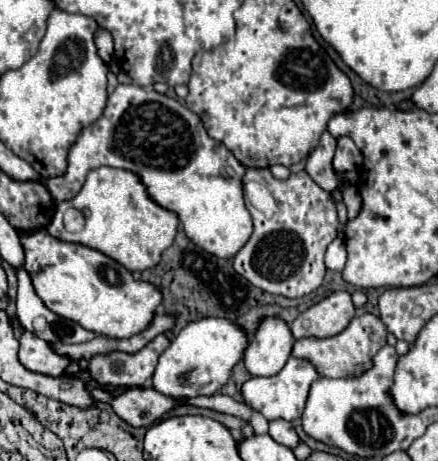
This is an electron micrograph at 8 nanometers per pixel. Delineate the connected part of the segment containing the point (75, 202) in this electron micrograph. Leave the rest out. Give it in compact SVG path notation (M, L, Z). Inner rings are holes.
M101 166L87 174L81 192L57 206L47 232L65 242L77 242L123 264L129 272L143 272L155 268L161 260L161 252L169 248L177 234L177 216L161 206L157 206L145 192L143 184L133 172ZM67 208L77 208L85 216L85 226L81 232L67 232L63 224L63 214Z

